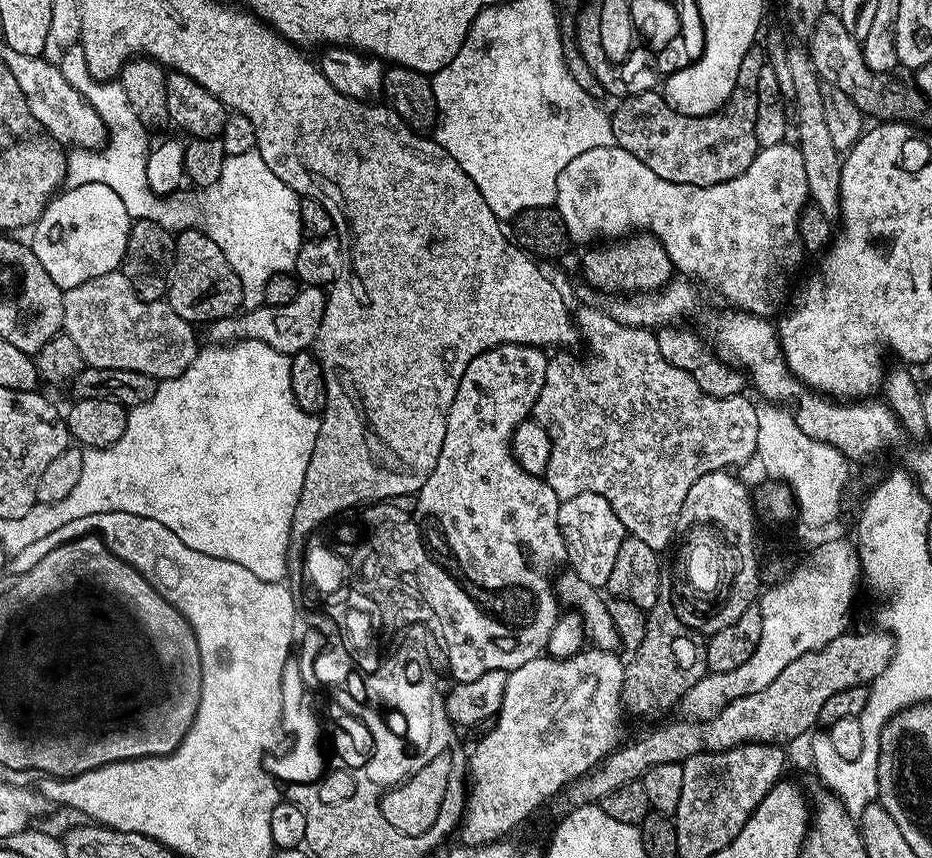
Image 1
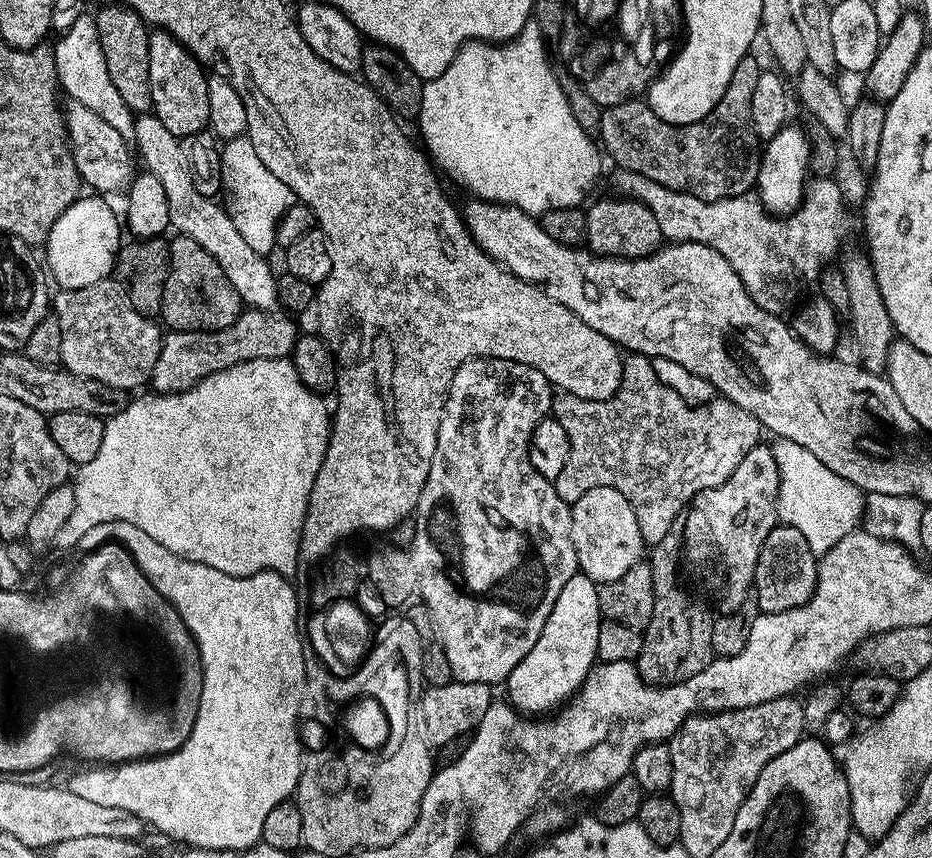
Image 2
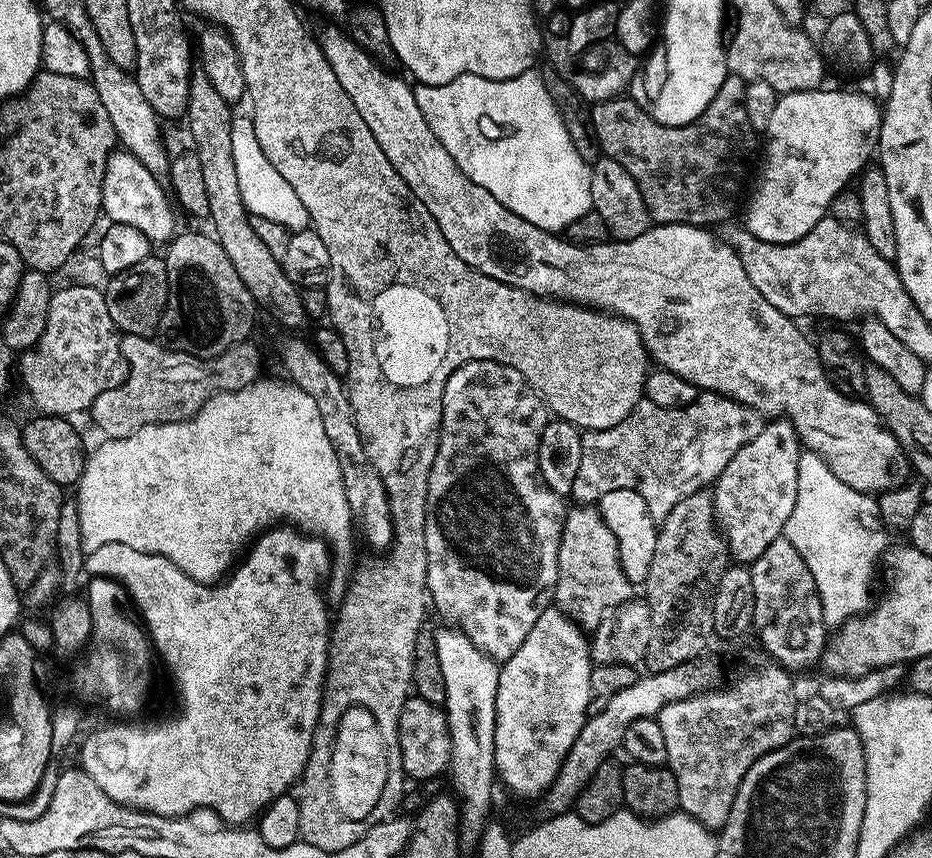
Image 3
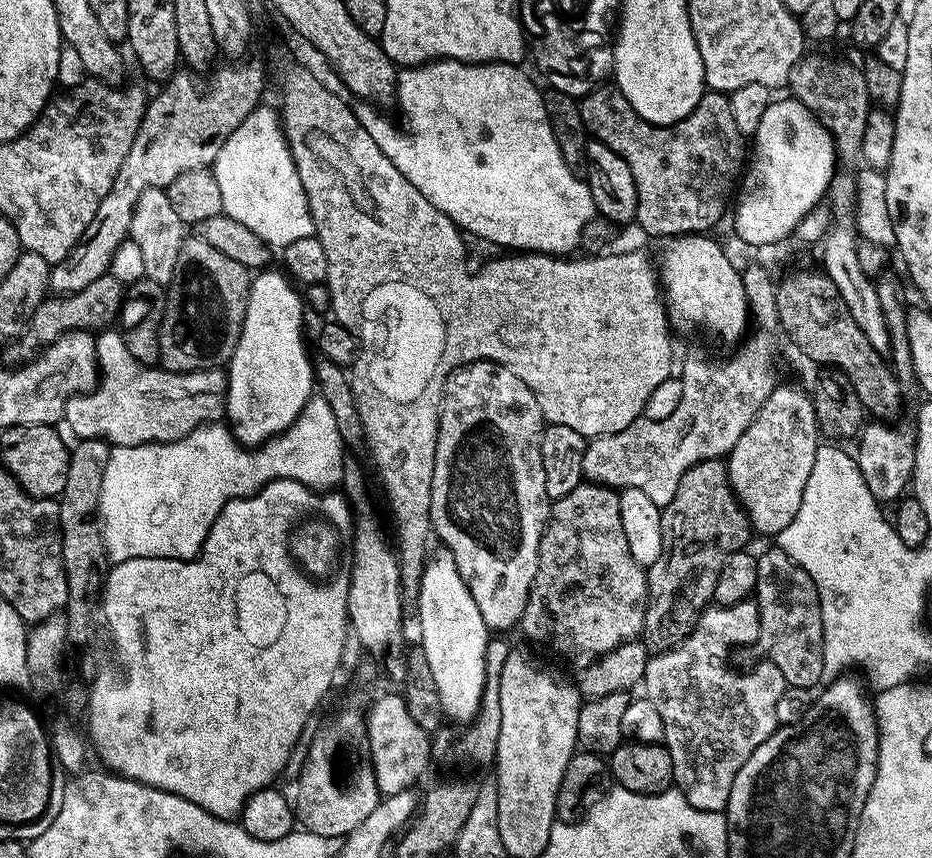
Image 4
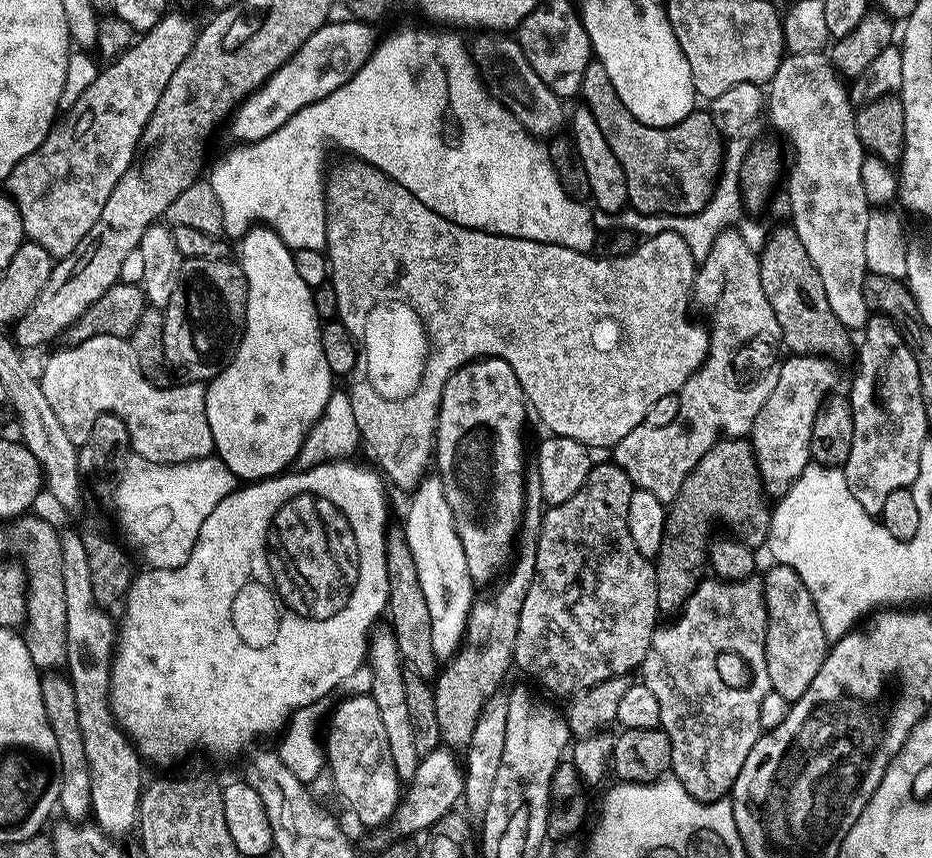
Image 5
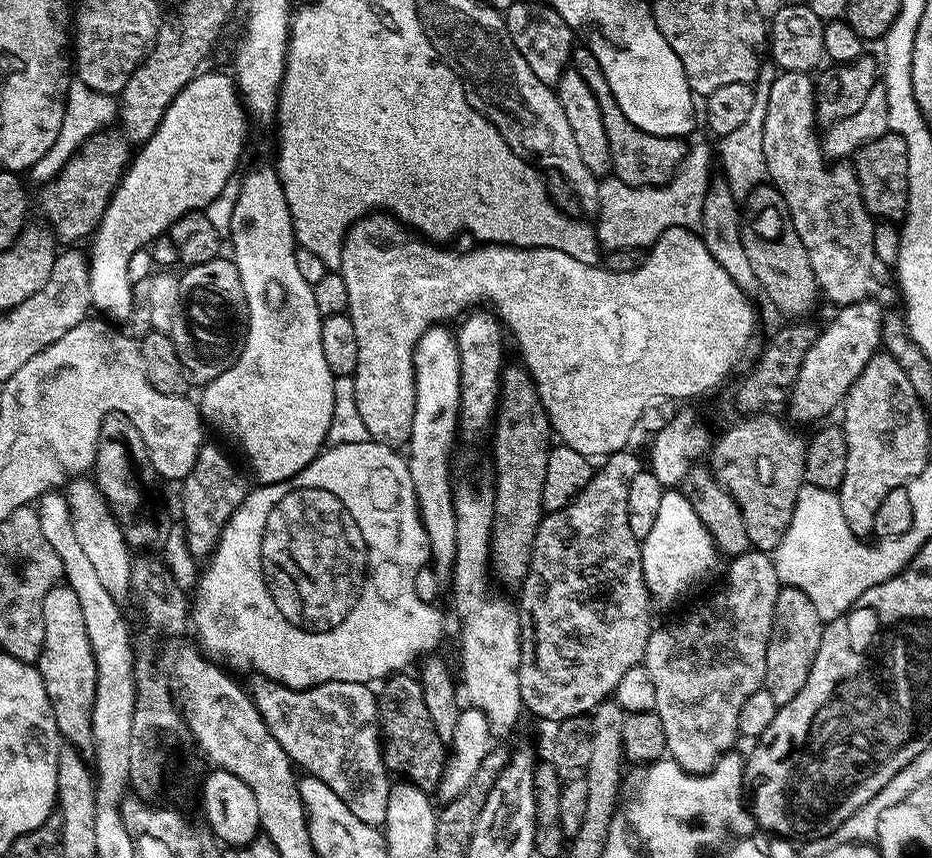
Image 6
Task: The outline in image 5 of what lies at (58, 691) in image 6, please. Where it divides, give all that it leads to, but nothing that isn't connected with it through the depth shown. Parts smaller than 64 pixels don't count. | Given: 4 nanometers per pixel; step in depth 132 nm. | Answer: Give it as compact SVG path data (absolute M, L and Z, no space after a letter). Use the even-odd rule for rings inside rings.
M25 514L7 525L8 537L4 544L20 556L26 577L26 627L22 635L30 650L30 658L37 669L48 670L65 659L68 642L66 622L66 590L62 578L62 546L60 532L48 520L37 514Z

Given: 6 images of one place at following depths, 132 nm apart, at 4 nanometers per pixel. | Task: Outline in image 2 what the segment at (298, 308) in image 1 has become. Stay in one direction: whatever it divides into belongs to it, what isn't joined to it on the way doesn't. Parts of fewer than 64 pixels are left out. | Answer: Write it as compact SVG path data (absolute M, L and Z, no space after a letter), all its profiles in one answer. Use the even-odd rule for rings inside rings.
M244 310L229 328L217 332L169 331L160 341L160 353L152 371L151 387L156 387L153 389L157 393L185 392L200 380L206 379L211 372L226 370L239 360L282 360L291 357L298 335L296 324L292 321L295 319L284 314L275 316L276 314L272 310Z

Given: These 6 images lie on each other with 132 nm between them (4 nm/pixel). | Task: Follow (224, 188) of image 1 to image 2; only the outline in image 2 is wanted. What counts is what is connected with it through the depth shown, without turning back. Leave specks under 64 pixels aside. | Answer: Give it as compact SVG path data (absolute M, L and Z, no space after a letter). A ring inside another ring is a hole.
M88 12L82 13L73 26L61 33L58 40L52 49L59 87L63 91L65 89L72 96L71 99L89 105L95 113L105 118L118 134L125 138L131 137L134 132L134 114L119 97L118 90L110 79L95 17ZM247 135L227 141L223 162L224 188L232 195L226 200L226 204L230 209L234 226L238 226L238 234L246 238L246 243L253 250L268 254L268 251L272 247L275 249L278 244L276 240L278 222L294 203L290 186L286 186L286 182L274 178L274 174L266 170L262 158L258 158L258 150L254 150L252 141Z

